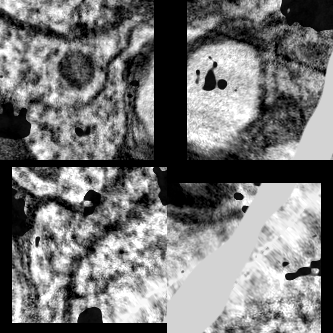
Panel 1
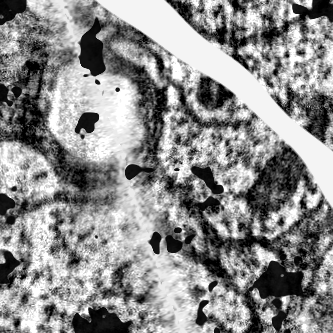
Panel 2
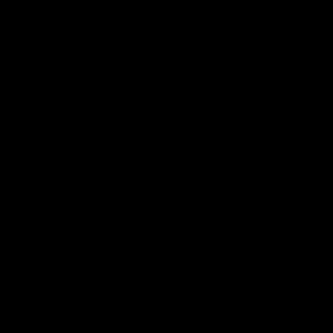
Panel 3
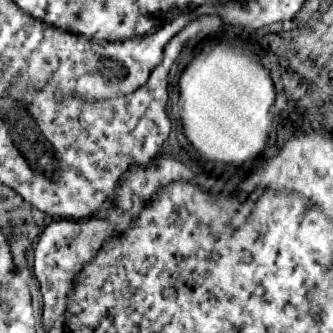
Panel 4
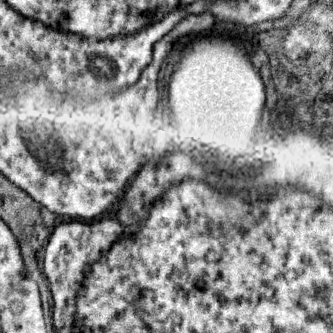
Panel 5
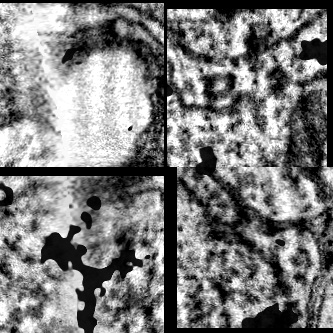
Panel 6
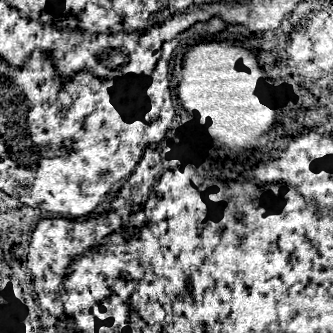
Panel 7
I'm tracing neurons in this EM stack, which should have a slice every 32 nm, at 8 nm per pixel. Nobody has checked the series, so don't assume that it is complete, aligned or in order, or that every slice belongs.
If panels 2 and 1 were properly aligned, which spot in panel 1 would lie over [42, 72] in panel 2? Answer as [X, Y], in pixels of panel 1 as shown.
[277, 63]

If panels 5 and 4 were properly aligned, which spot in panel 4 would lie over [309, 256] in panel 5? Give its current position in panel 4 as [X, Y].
[299, 255]

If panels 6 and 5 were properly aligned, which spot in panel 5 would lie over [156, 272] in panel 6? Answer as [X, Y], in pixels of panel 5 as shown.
[181, 261]

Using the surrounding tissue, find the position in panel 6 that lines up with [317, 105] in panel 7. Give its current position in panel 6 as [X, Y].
[17, 86]

